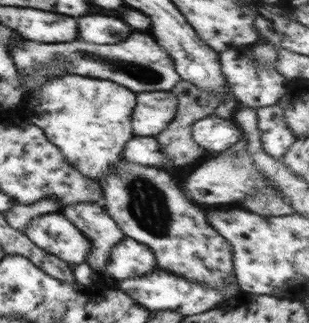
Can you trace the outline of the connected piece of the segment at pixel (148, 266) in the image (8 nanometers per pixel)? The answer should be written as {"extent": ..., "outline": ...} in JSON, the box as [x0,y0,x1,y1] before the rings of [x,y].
{"extent":[107,237,158,282],"outline":[[[128,237],[114,246],[107,268],[110,277],[117,282],[145,276],[154,269],[158,269],[158,264],[149,246]]]}

